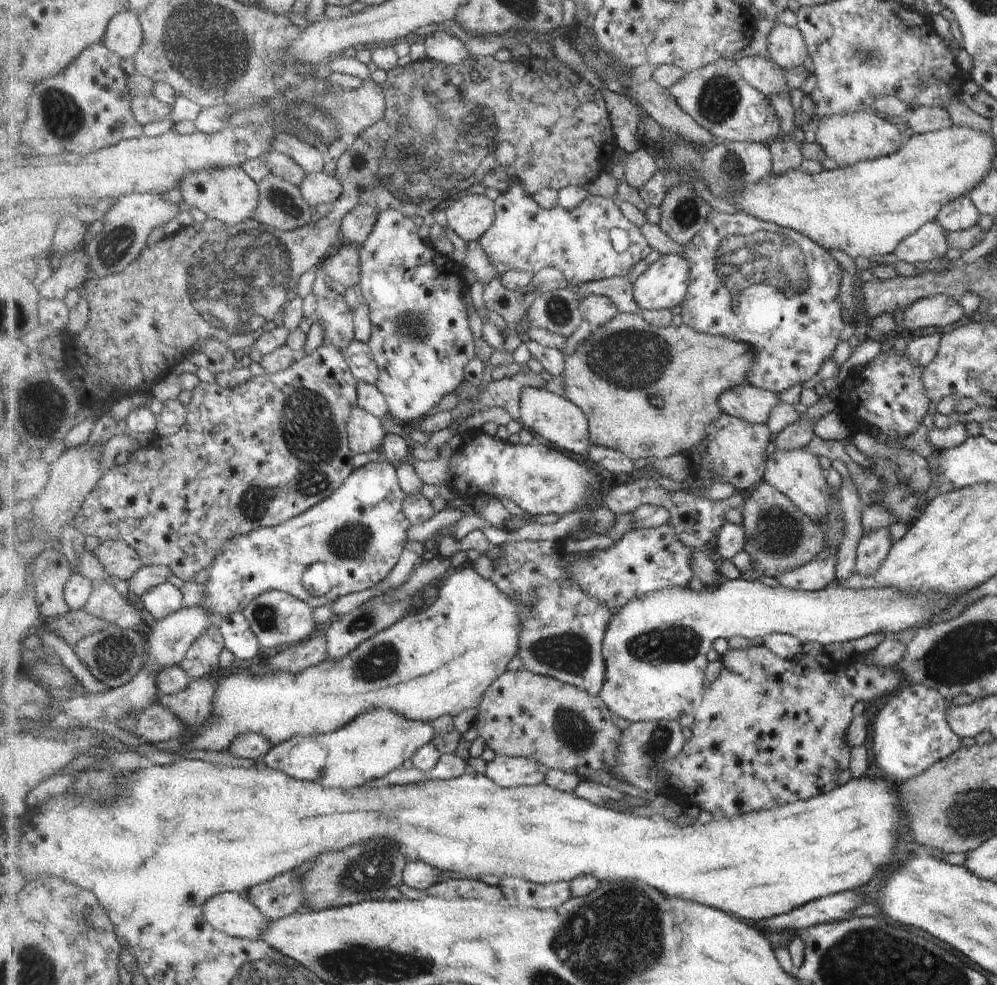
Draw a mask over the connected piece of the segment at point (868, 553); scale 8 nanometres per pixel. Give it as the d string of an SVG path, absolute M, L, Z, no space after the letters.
M887 528L863 533L856 544L854 554L856 573L862 577L871 576L885 560L890 546Z

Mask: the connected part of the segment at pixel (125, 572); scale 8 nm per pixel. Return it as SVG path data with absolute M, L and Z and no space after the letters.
M103 541L94 553L109 574L127 582L144 566L140 554L125 541Z

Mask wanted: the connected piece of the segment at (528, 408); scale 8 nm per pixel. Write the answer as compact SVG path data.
M525 386L520 409L520 422L536 437L557 444L557 448L561 448L562 451L587 457L589 447L592 446L588 416L573 401L551 392L544 386L541 388Z

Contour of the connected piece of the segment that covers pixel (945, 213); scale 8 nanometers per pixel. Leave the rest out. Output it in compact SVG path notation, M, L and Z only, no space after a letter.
M961 195L944 204L935 220L945 231L962 231L978 224L980 212L967 195Z

